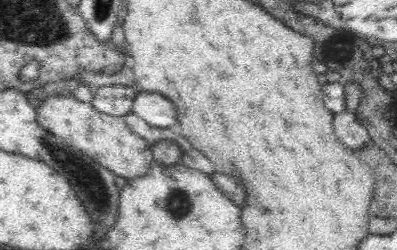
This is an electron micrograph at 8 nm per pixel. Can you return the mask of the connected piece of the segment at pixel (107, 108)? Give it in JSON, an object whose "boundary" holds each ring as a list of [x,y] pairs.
{"boundary":[[[125,84],[101,86],[93,95],[91,104],[100,113],[121,117],[132,110],[136,94]]]}

